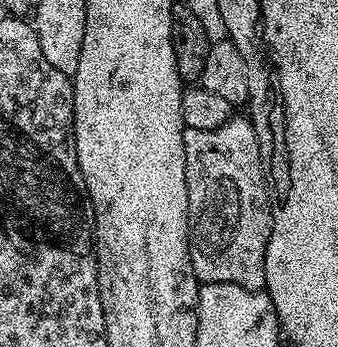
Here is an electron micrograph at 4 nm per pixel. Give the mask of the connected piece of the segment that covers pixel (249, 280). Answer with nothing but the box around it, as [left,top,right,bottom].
[184,115,270,290]

